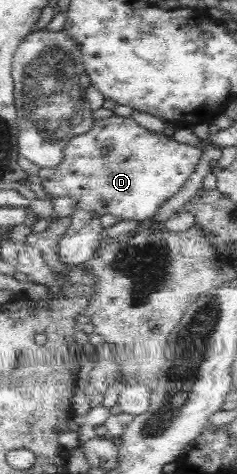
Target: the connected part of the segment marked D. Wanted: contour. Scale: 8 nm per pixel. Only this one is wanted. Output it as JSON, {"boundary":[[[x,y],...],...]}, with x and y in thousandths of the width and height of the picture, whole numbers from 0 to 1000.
{"boundary":[[[477,243],[456,249],[397,251],[388,268],[363,281],[329,283],[287,300],[287,306],[274,308],[266,338],[232,354],[177,354],[160,369],[177,373],[177,386],[186,386],[181,399],[198,405],[203,416],[278,416],[283,411],[329,424],[325,441],[401,445],[422,456],[464,449],[464,454],[481,454],[506,466],[557,466],[557,462],[574,462],[586,468],[641,460],[717,416],[751,407],[751,401],[776,390],[793,373],[810,369],[848,327],[852,319],[827,310],[810,310],[810,306],[768,306],[768,302],[751,302],[734,291],[722,293],[696,283],[641,283],[612,268],[582,264],[557,247],[527,249]]]}

